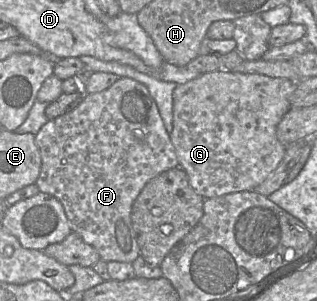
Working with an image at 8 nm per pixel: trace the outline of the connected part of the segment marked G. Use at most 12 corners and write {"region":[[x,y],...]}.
{"region":[[222,68],[173,92],[179,167],[207,199],[286,151],[298,81]]}

